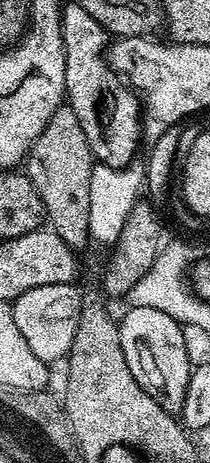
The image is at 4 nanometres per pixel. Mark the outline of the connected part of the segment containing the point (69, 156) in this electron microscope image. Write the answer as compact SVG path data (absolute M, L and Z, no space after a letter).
M60 107L45 123L41 135L32 143L25 158L27 178L37 187L41 195L43 212L50 228L55 230L65 243L79 251L91 236L89 227L89 181L91 169L97 164L91 155L91 148L77 123L70 107Z

